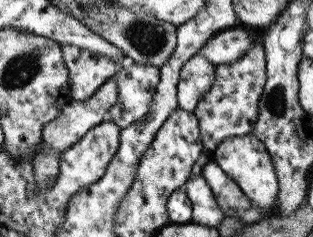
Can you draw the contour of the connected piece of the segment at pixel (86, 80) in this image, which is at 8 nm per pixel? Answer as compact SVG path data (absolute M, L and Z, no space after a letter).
M61 45L66 65L70 69L71 92L73 99L89 99L103 84L125 67L114 58L90 53L76 45Z

